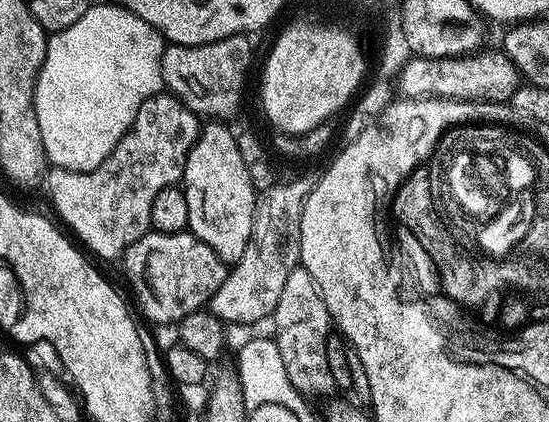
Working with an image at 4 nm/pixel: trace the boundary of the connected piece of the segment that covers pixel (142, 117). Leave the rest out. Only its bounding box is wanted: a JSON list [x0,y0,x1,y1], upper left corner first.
[45,94,200,260]

